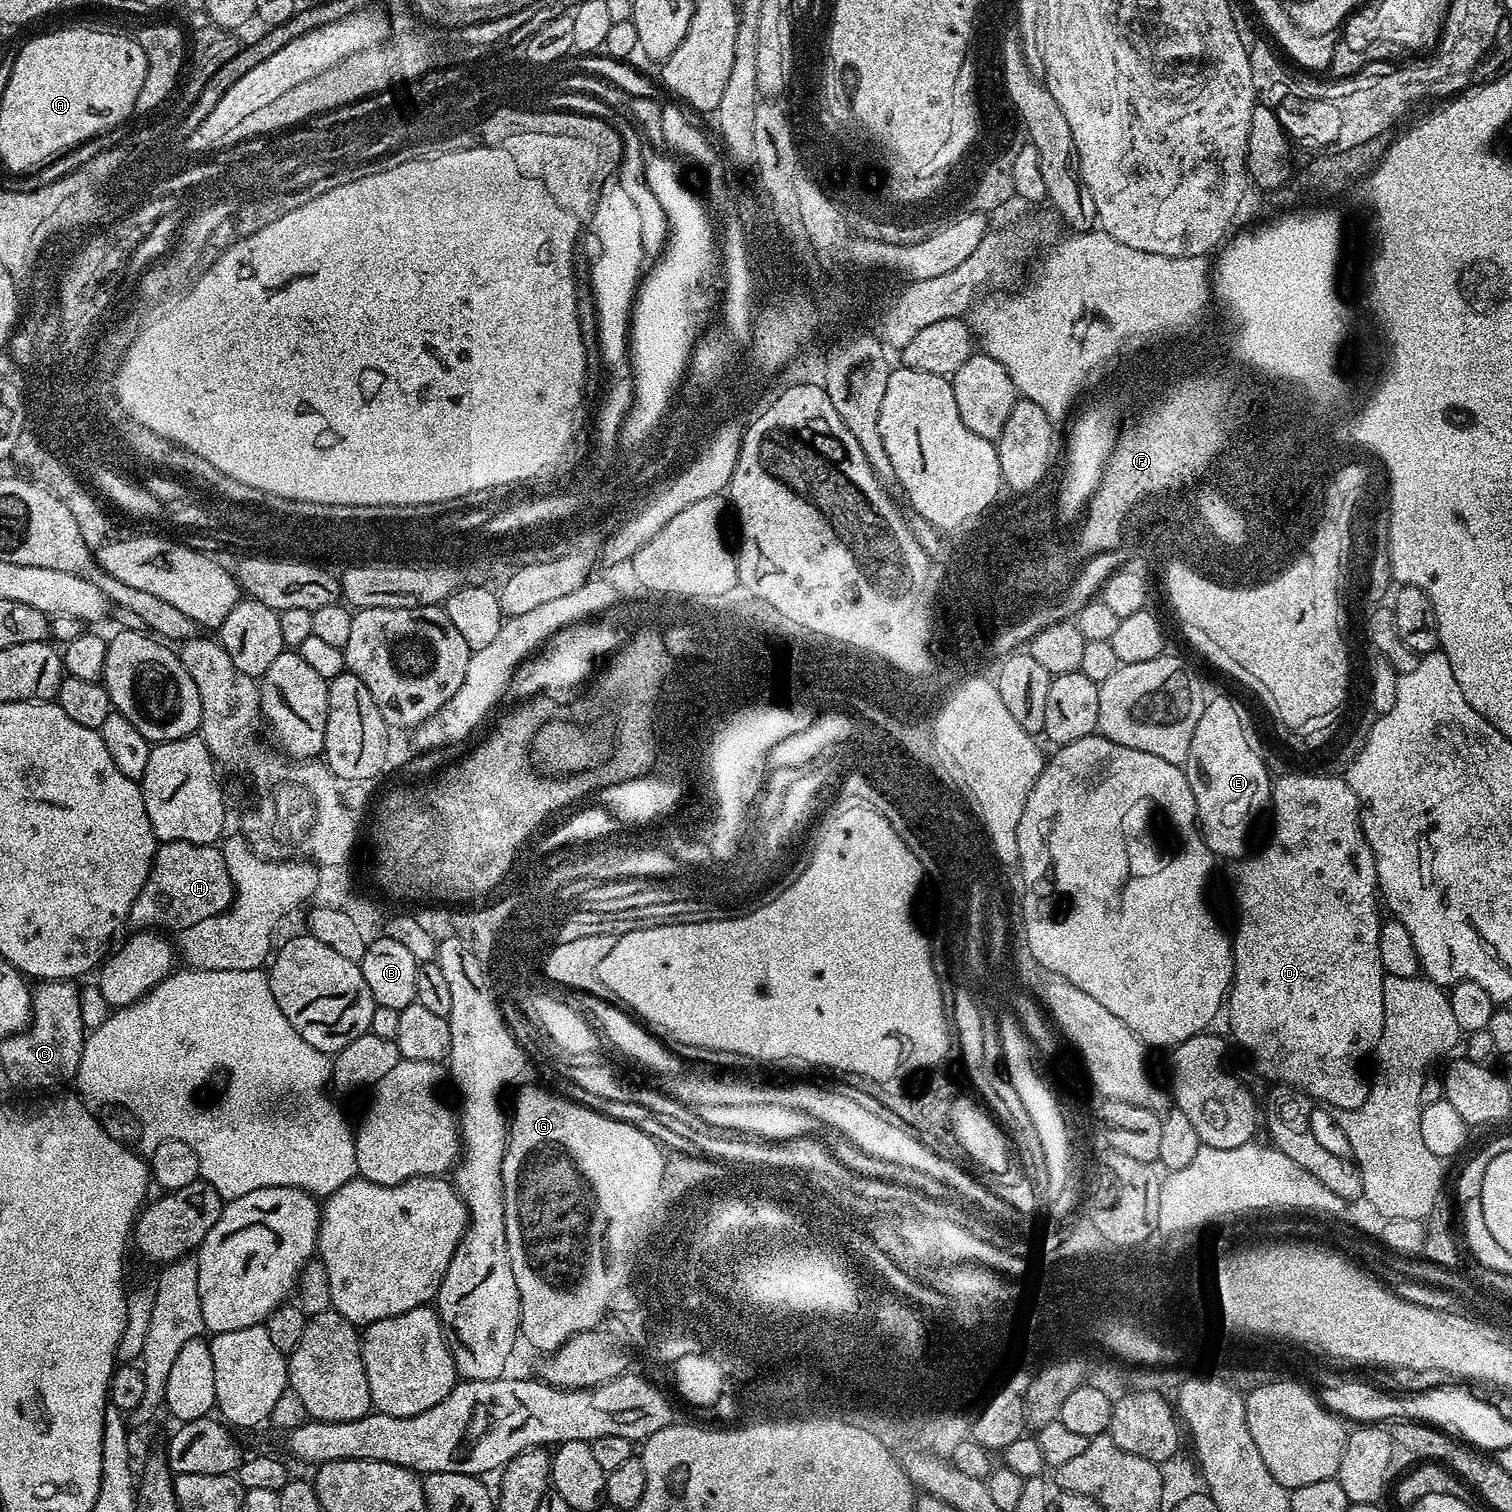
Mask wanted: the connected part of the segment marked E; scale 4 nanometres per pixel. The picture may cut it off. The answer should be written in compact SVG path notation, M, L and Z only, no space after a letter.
M1228 696L1207 701L1190 738L1190 754L1182 765L1196 803L1200 835L1213 857L1225 856L1235 862L1249 851L1248 831L1260 811L1265 811L1272 795L1272 780L1262 757L1248 741L1240 712Z

